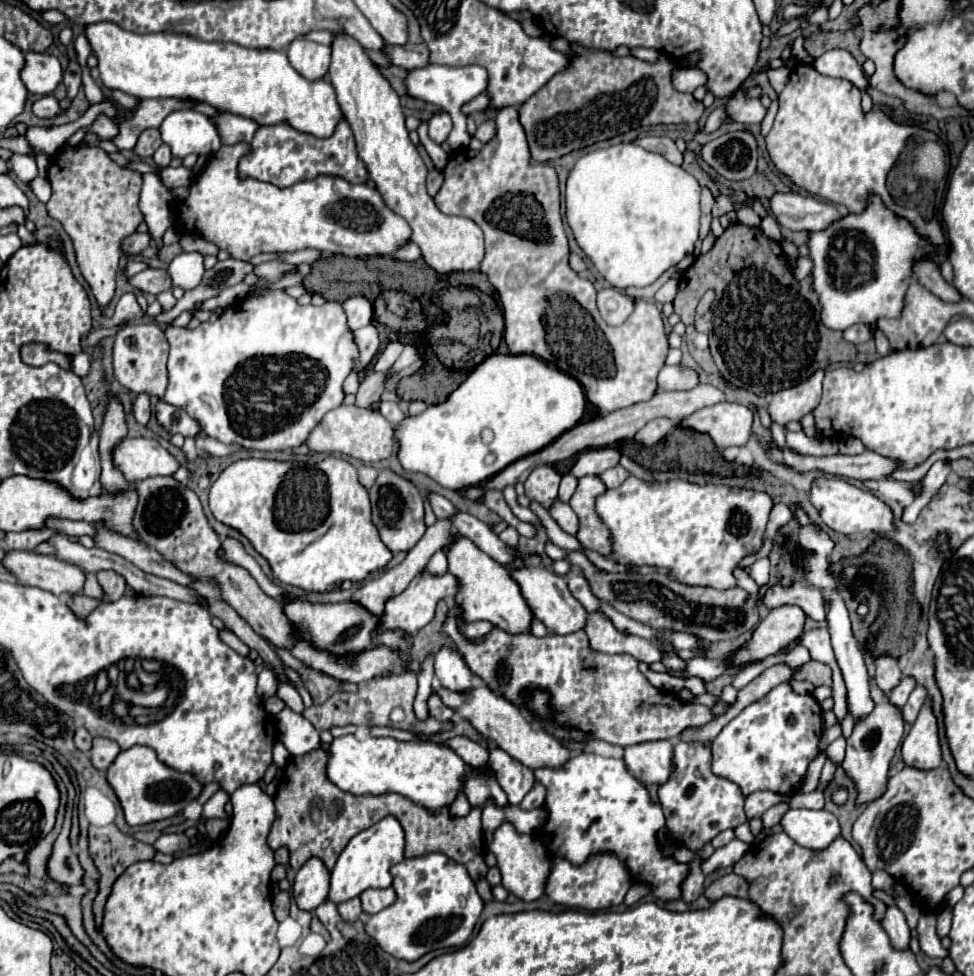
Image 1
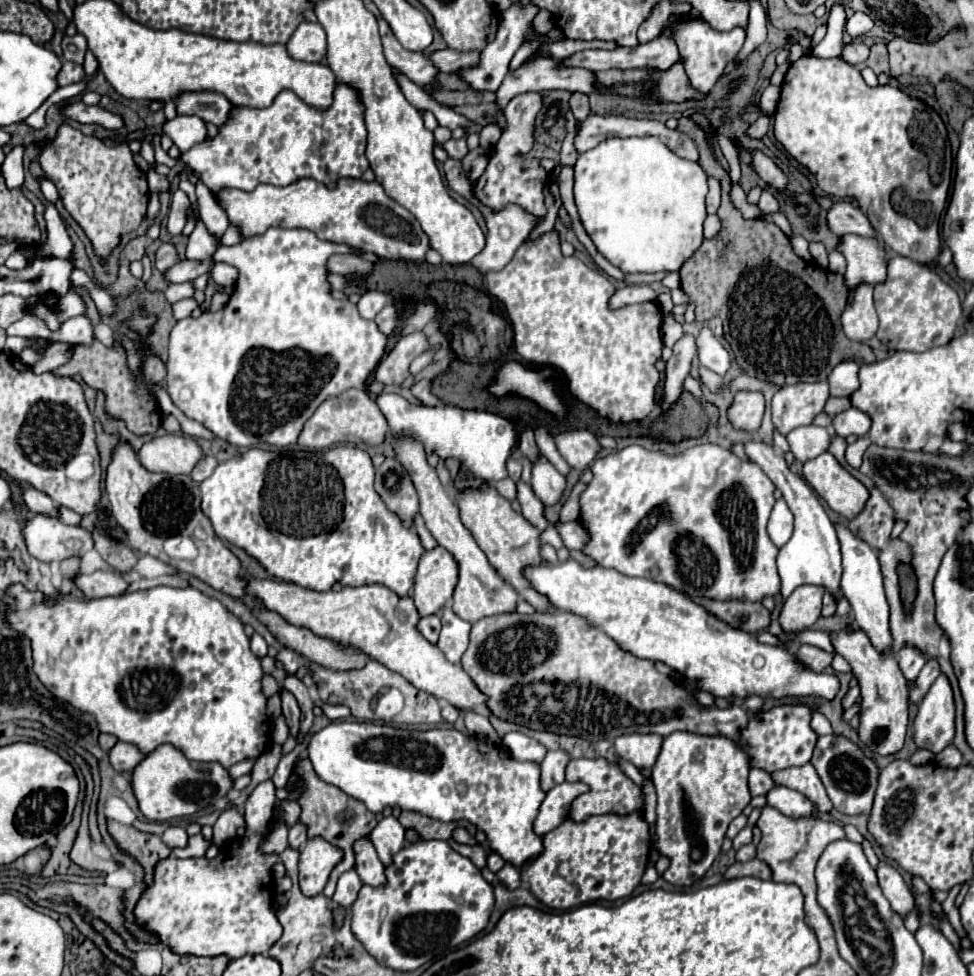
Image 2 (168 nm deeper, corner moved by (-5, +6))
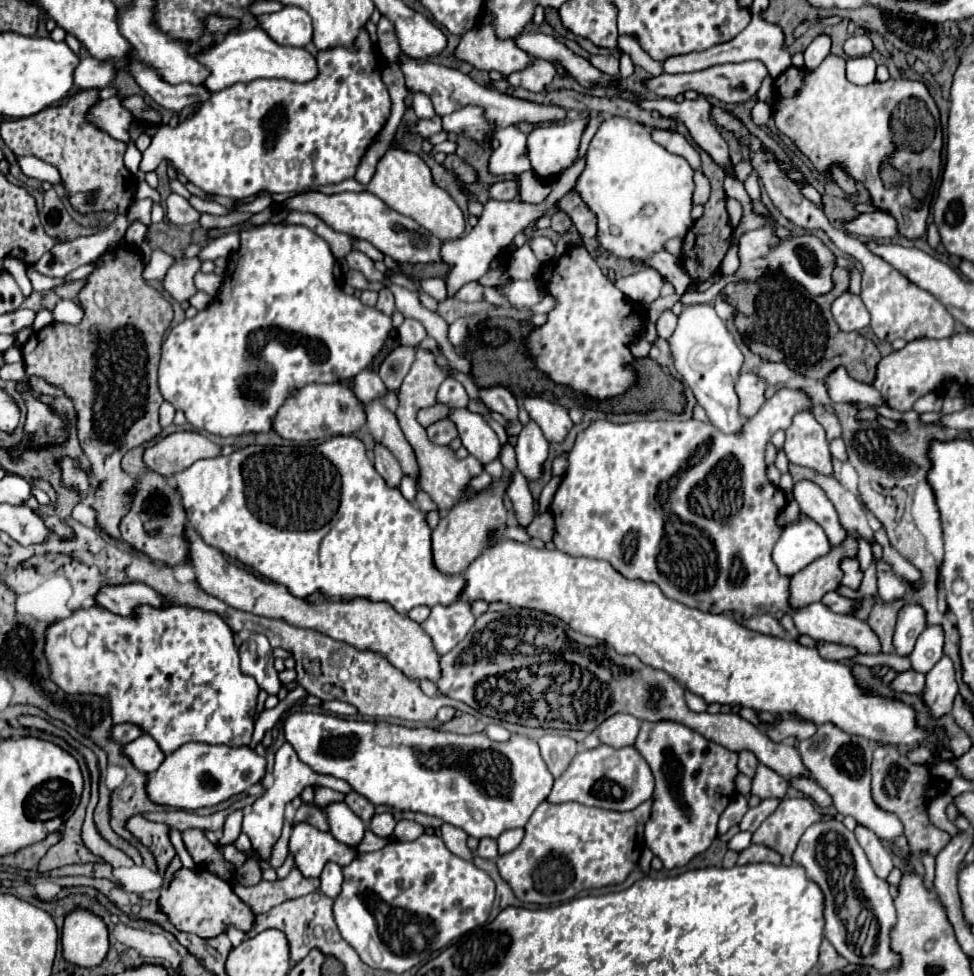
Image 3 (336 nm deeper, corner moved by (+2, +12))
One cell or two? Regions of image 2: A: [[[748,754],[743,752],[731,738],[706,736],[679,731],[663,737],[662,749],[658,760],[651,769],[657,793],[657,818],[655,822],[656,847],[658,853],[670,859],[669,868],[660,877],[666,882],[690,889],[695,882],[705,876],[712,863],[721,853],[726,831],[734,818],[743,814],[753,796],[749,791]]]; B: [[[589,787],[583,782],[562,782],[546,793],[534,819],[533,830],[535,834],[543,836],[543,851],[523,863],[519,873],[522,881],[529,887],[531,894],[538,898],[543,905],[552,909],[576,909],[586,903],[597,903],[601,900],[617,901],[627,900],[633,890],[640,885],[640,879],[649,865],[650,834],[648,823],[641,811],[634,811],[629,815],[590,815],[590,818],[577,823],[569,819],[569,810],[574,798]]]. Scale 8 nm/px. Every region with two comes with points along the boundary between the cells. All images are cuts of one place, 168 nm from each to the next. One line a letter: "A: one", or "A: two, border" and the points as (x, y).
A: one
B: two, border (567, 817), (563, 822), (542, 835)

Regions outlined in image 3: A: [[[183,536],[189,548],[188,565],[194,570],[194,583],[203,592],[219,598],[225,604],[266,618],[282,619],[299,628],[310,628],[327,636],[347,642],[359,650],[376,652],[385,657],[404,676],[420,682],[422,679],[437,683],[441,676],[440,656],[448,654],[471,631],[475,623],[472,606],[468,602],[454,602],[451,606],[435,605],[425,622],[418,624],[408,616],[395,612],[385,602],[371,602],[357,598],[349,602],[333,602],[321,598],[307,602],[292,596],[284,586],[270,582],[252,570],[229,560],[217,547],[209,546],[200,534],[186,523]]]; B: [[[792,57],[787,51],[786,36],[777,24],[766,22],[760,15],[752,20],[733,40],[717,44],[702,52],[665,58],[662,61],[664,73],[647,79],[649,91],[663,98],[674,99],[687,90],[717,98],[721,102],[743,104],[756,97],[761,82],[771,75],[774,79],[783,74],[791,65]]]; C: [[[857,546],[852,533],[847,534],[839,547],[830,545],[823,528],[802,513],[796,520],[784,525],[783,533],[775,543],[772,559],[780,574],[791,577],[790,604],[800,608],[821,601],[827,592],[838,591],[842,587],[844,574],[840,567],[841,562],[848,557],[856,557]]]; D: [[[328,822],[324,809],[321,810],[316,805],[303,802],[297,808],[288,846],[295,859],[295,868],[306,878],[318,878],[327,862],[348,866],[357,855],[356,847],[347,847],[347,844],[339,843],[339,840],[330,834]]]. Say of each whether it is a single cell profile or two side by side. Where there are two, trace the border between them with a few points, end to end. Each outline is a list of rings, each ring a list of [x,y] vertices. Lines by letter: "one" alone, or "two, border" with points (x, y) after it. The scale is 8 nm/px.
A: two, border (421, 625), (420, 627), (430, 638), (434, 651), (439, 656)
B: two, border (664, 73), (691, 72), (705, 69), (718, 63), (758, 59), (770, 74)
C: two, border (832, 546), (824, 555), (813, 559), (791, 577)
D: two, border (294, 823), (306, 821), (322, 831), (329, 831)

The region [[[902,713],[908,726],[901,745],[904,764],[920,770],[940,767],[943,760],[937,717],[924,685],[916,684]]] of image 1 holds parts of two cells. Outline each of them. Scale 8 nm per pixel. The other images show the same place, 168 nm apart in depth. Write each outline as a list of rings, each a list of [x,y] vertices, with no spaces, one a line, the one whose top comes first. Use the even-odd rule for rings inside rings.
[[[916,684],[915,689],[911,691],[911,695],[909,695],[909,699],[902,709],[903,719],[907,726],[912,725],[914,720],[917,719],[927,697],[928,693],[925,686]]]
[[[927,697],[917,719],[908,726],[901,745],[906,766],[929,770],[943,764],[937,717],[932,708],[932,697]]]

